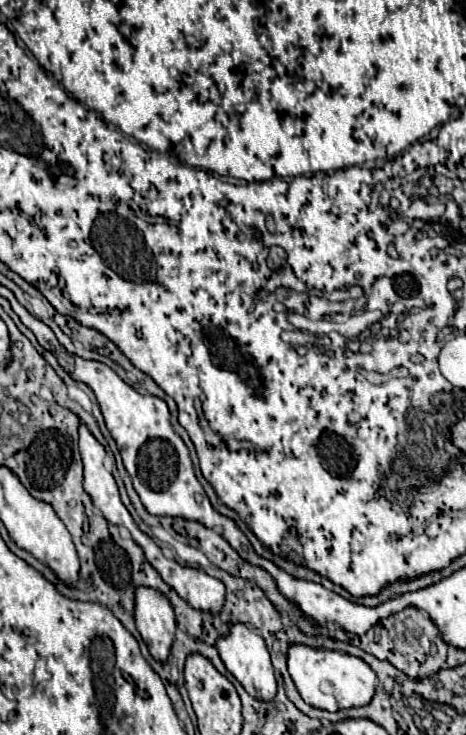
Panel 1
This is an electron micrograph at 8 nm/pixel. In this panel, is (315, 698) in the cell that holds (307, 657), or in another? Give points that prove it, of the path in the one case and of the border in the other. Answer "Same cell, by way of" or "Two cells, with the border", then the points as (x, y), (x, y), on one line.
Same cell, by way of (315, 677)

